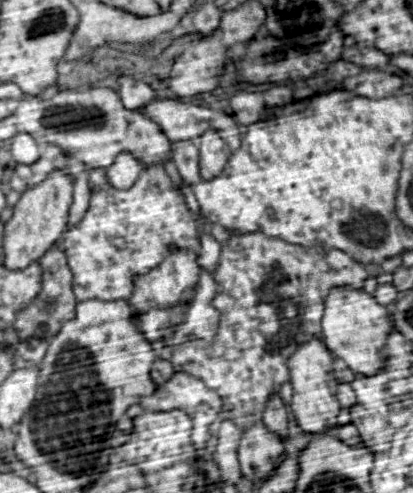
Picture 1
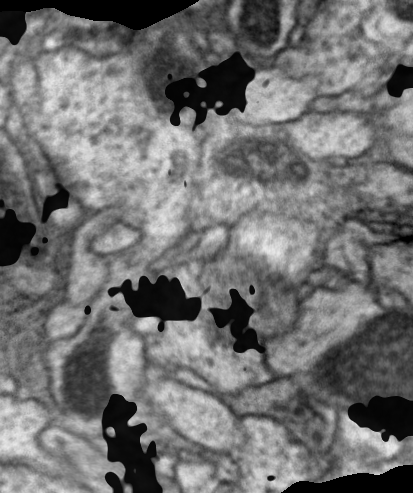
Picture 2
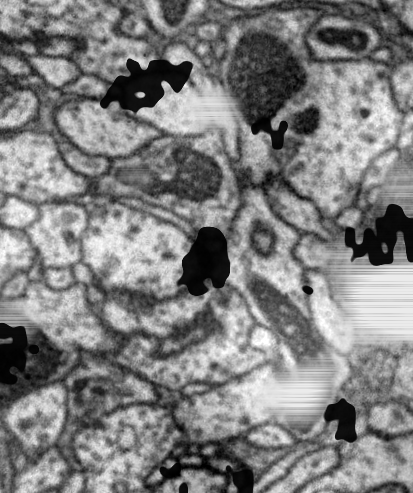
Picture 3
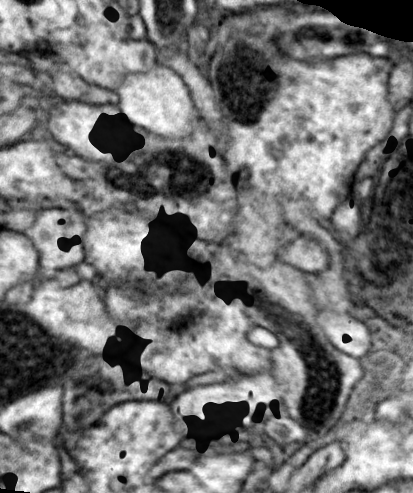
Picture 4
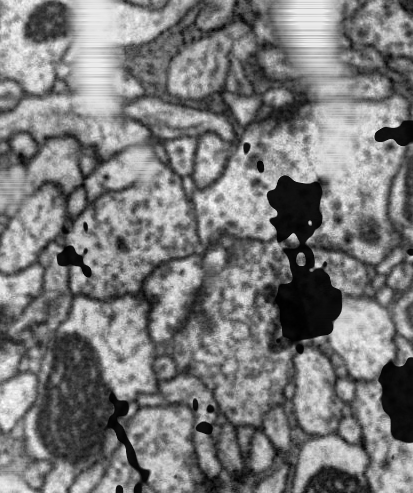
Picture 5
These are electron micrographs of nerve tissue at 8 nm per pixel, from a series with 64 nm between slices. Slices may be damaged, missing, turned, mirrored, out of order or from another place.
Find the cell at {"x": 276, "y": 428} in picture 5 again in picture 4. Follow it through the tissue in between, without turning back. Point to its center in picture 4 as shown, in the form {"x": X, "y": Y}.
{"x": 75, "y": 167}

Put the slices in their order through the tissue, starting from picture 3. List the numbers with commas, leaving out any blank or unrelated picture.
3, 4, 2, 1, 5

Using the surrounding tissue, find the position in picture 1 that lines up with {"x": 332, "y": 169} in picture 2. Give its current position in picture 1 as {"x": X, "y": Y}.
{"x": 276, "y": 385}

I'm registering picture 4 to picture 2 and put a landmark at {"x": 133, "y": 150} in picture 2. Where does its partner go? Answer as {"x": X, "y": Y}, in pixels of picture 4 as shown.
{"x": 287, "y": 160}

